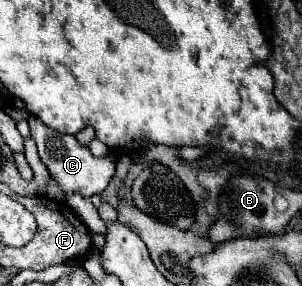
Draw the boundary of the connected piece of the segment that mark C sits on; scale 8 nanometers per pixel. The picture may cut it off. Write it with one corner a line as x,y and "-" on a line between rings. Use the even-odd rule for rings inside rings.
29,117
27,121
29,121
31,137
37,143
41,161
47,165
49,175
61,185
65,195
77,191
83,197
91,197
91,195
97,195
97,193
105,191
107,183
111,181
111,177
115,173
115,163
117,163
115,155
107,153
105,157
93,157
89,147
81,145
73,135
61,135
61,133
53,131
47,125
43,125
37,117

